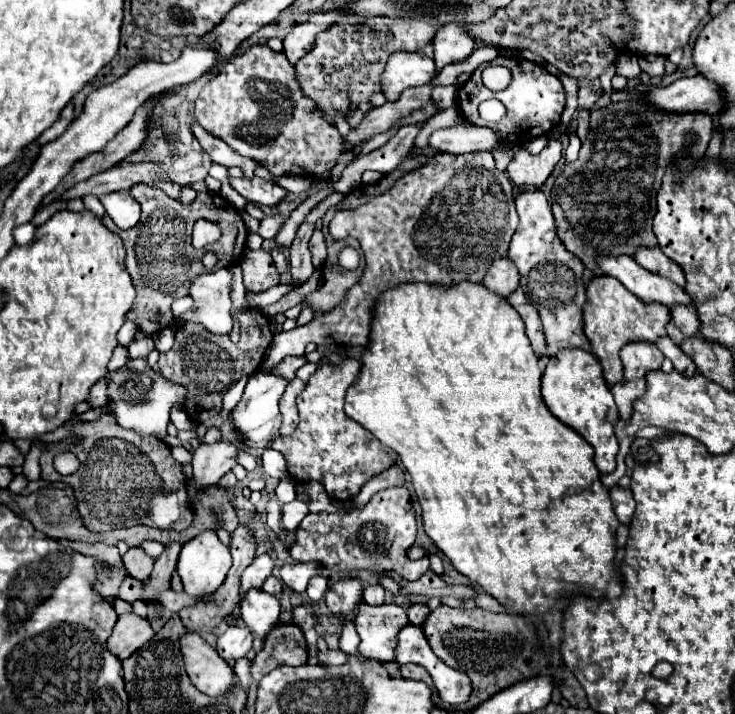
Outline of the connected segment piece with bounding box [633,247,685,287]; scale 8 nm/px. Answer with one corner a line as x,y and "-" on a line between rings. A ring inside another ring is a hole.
643,247
643,251
639,251
639,255
633,255
633,259
641,267
645,267
645,269
649,269
653,273
659,273
659,275
671,279
679,287
685,287
683,269
673,259
669,259
667,255
663,255
663,251
659,247

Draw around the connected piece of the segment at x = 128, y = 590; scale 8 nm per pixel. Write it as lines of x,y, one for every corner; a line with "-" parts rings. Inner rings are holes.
127,577
127,579
121,583
119,593
117,593
115,597
109,597
107,601
113,603
115,599
123,599
123,601
133,603
137,597
141,597
141,593
143,593
143,583
137,581
137,579
133,579
133,577

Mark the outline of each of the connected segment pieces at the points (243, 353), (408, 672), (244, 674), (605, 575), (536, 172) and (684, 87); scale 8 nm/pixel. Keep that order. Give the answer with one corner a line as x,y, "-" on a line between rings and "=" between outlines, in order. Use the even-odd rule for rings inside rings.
259,309
239,311
241,335
239,343
233,343
229,335
211,335
199,323
183,323
175,331
175,345
159,355
159,371
163,377
187,387
187,415
209,417
219,415
223,393
235,385
243,375
255,373
263,363
263,355
271,345
273,333
269,331
269,319
=
401,665
401,673
403,673
403,677
405,679
415,679
415,681
423,681
423,683
427,683
429,687
435,687
433,685
433,679
431,679
431,675
427,673
427,669
425,667
421,667
421,665
=
239,659
237,663
235,663
235,675
237,675
237,679
241,681
241,685
243,687
249,687
249,683
251,683
251,675
249,675
249,667
251,667
251,661
249,659
=
403,283
403,287
391,287
391,291
385,291
383,299
379,299
379,303
375,303
375,319
371,321
371,347
365,347
363,355
361,355
361,373
359,379
347,389
347,397
345,397
345,413
347,417
355,419
357,423
361,423
367,431
371,431
385,447
391,447
393,451
397,451
397,455
401,457
405,469
411,473
411,481
415,487
415,493
419,497
419,503
423,507
423,525
425,525
425,533
433,539
433,543
451,559
453,567
463,573
465,577
469,577
475,585
479,585
479,589
483,589
485,593
493,595
501,605
505,605
511,613
533,613
533,615
543,615
547,611
553,609
565,609
569,599
573,595
593,595
593,597
601,597
603,593
607,593
607,597
615,597
621,593
621,577
619,573
615,573
613,567
613,557
615,557
615,531
619,527
619,521
613,513
613,505
609,499
609,491
601,485
599,481
599,471
593,463
593,447
573,429
569,429
567,425
563,425
557,417
551,415
551,411
545,407
543,399
541,399
541,367
539,367
539,359
535,357
529,339
525,335
525,327
523,327
523,319
519,317
519,313
509,305
507,299
503,299
501,295
495,295
493,291
487,291
487,287
483,287
481,283
459,283
459,287
431,287
431,283
=
557,139
549,141
549,145
537,153
531,155
527,149
519,149
511,163
507,165
509,179
515,185
531,185
531,187
541,187
545,179
551,175
553,167
561,159
561,143
=
703,75
677,79
663,89
653,87
645,99
667,113
709,111
715,117
715,111
719,111
719,91
715,91
715,85
707,83

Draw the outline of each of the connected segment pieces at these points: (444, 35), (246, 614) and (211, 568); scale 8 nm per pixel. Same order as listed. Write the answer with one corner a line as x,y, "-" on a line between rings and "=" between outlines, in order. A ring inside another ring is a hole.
449,23
441,27
433,39
435,45
435,65
441,71
449,63
465,61
475,51
475,39
459,27
459,23
=
251,589
241,603
241,619
259,637
265,637
279,621
279,599
261,589
=
203,531
195,539
187,541
183,545
183,549
179,553
179,561
177,561
177,575
181,577
183,589
187,595
191,595
195,599
203,599
205,595
215,593
223,585
223,579
227,577
229,569
231,569
229,547
217,539
215,531

